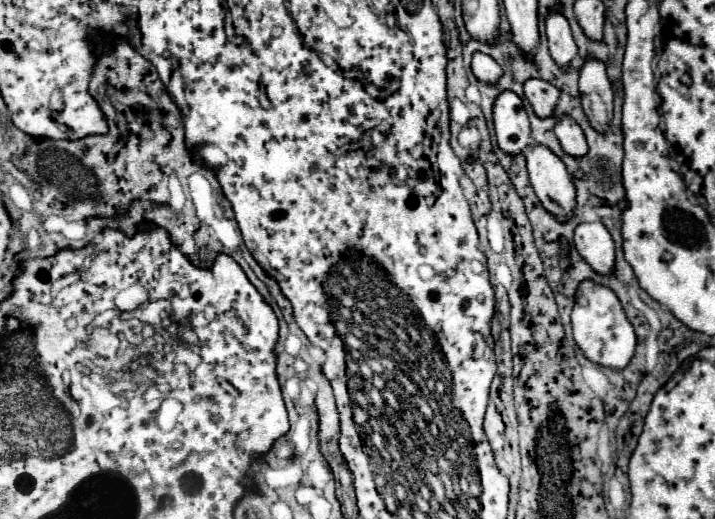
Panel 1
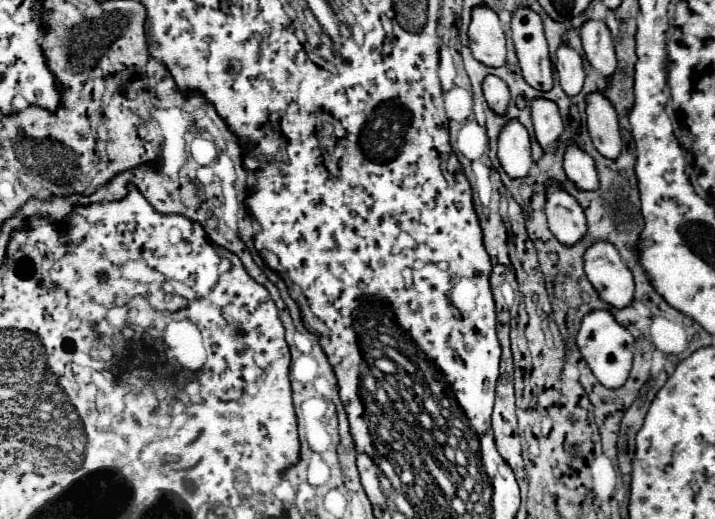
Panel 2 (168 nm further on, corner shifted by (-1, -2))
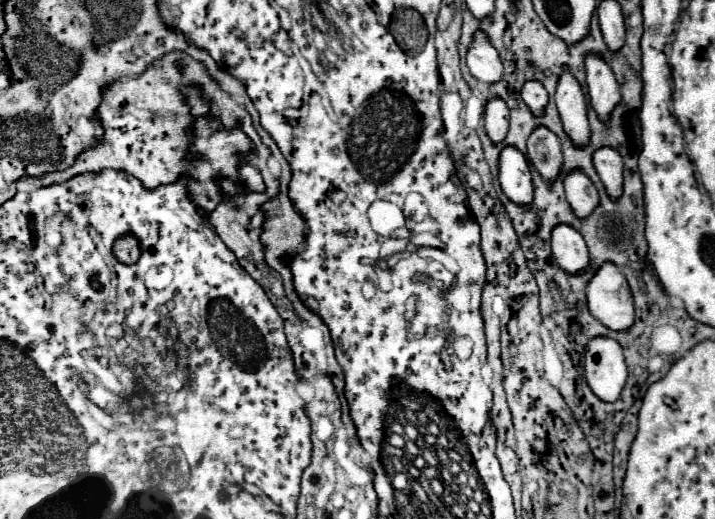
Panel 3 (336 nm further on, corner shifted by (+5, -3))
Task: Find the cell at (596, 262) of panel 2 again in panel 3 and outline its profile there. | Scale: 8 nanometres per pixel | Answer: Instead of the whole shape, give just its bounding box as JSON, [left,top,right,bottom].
[587,263,635,331]

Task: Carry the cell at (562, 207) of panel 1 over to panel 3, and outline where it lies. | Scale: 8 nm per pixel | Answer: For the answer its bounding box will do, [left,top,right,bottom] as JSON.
[551,225,589,273]

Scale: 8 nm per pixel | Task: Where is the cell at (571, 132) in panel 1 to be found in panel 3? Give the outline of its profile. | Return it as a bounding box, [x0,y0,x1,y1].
[563,171,599,219]

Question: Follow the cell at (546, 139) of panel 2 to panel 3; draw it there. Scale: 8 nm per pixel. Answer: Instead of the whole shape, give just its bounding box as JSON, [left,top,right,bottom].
[527,127,563,181]

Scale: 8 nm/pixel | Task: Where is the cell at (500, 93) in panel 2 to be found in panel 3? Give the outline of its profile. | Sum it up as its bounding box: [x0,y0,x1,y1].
[485,97,509,145]

